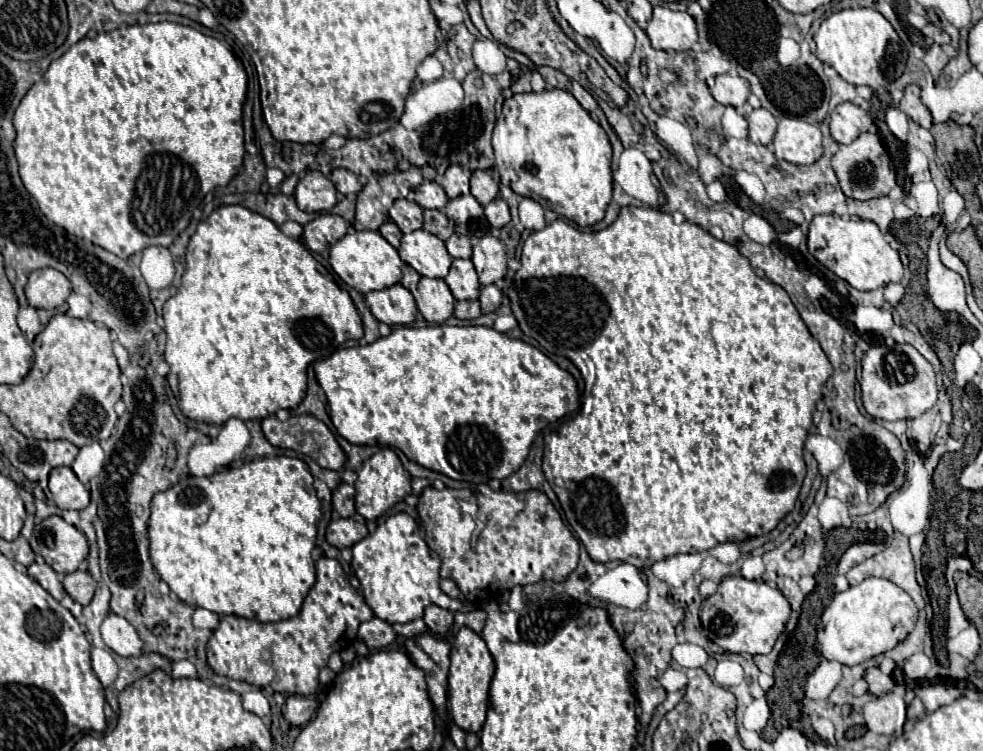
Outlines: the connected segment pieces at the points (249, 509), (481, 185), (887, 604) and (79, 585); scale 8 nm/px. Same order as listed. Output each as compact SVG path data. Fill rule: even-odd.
M276 456L276 458L260 458L242 464L240 468L230 468L224 472L216 472L212 476L204 478L184 478L178 484L174 484L170 490L160 492L152 498L152 514L148 520L148 538L150 538L150 560L154 564L154 570L160 574L160 578L170 586L170 590L186 604L200 606L206 610L212 610L216 614L234 614L248 620L258 622L278 622L286 620L290 616L296 616L300 612L300 606L308 594L308 590L316 582L316 570L312 560L312 550L316 544L316 526L322 518L320 500L314 490L314 478L300 458L288 458L288 456Z
M474 170L470 178L470 192L482 206L486 206L496 198L498 184L492 180L492 176L486 170Z
M868 578L846 592L838 592L822 614L822 628L818 630L818 646L824 658L854 666L870 660L882 652L892 650L916 626L918 610L912 598L884 578Z
M76 570L72 574L66 574L64 578L64 590L70 594L72 600L80 602L82 606L90 604L94 590L96 590L96 582L92 580L92 576L88 572Z

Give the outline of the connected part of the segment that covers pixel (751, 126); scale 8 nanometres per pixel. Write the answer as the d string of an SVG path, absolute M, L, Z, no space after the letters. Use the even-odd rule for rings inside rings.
M758 108L748 116L748 130L750 130L748 138L752 142L770 144L774 132L776 132L776 118L768 110Z

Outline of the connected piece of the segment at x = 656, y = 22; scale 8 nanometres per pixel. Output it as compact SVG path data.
M654 8L646 34L656 50L690 50L696 40L696 22L688 12Z

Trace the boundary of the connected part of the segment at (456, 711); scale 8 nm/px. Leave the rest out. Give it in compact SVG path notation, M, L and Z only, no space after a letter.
M462 628L452 644L450 652L450 674L448 674L448 692L450 692L450 716L452 722L464 732L476 734L482 730L488 710L488 688L494 674L494 660L488 652L484 640L474 634L470 628Z

